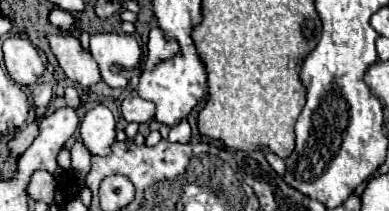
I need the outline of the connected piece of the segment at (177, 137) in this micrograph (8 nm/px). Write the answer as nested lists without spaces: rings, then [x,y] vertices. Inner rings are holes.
[[[182,120],[180,124],[172,126],[170,134],[168,134],[168,140],[170,142],[188,142],[190,140],[190,126],[186,120]]]

